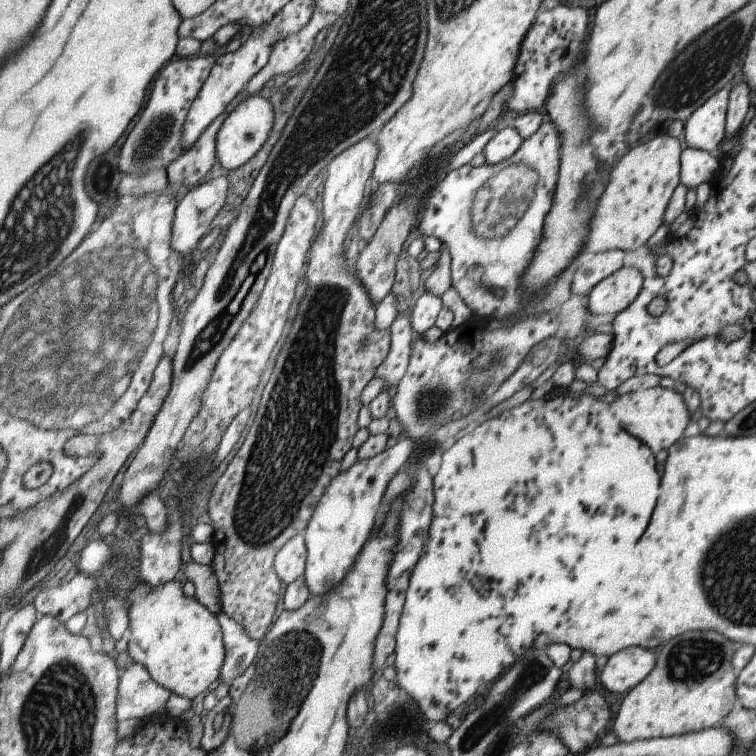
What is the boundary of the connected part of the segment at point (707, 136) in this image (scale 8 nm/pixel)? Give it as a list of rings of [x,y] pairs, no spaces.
[[[733,84],[722,88],[700,106],[685,125],[684,139],[689,147],[716,152],[726,138],[726,120]]]

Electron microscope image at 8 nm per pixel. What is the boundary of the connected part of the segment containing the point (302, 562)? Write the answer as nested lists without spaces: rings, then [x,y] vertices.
[[[304,535],[293,537],[279,551],[274,565],[285,584],[288,585],[304,575],[308,561],[307,555]]]

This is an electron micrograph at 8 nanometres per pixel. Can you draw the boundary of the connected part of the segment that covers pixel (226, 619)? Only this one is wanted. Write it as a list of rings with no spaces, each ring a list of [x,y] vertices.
[[[225,612],[218,616],[219,626],[223,630],[223,644],[225,644],[225,662],[219,670],[219,680],[231,686],[256,659],[261,648],[260,641],[251,638],[247,631]]]

